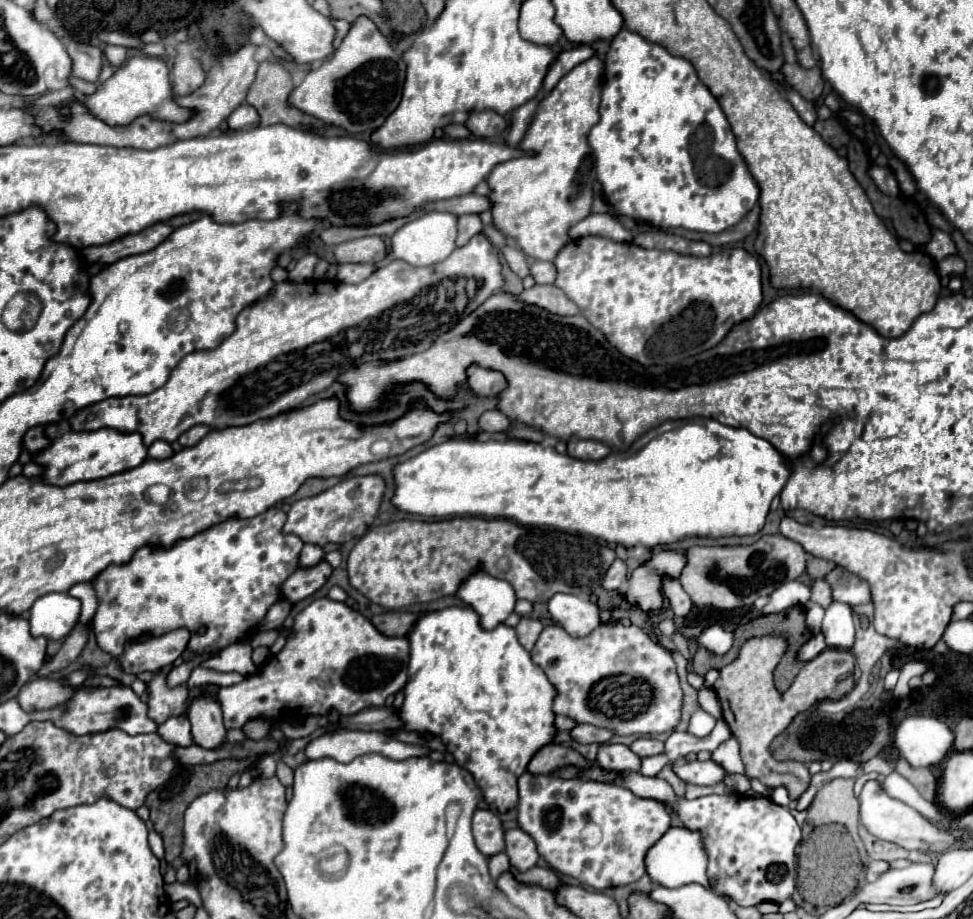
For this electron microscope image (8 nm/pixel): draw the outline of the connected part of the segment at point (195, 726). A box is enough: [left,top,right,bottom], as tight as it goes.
[187,686,227,750]

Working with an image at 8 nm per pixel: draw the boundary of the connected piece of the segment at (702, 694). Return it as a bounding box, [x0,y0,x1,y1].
[699,690,721,720]

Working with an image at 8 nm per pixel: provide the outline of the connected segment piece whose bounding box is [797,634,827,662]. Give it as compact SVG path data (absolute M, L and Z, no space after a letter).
M815 634L811 640L807 640L807 642L801 646L801 650L799 650L799 654L797 654L797 660L807 662L807 660L815 658L817 654L821 654L825 648L827 648L827 644L825 644L825 640L823 640L823 634Z

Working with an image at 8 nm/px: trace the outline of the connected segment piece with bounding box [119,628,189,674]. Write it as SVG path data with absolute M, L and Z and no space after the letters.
M185 628L173 630L159 638L147 638L147 642L137 642L125 646L123 656L119 658L125 672L143 674L145 670L159 670L175 662L187 646L189 632Z

